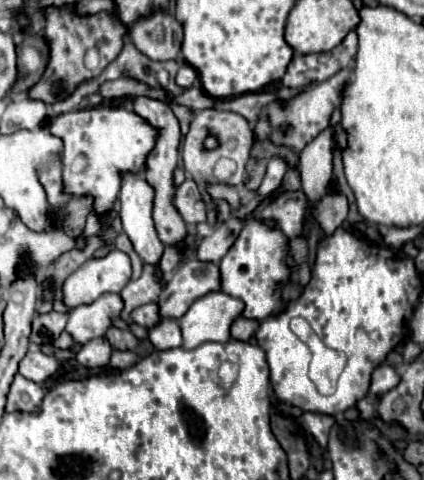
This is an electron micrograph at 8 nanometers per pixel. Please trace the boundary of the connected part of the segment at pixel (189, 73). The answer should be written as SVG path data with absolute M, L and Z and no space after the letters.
M183 63L183 65L179 67L177 75L175 75L175 83L177 83L179 87L183 87L183 89L189 89L195 81L197 81L197 71L195 71L195 67L191 67L189 63Z

